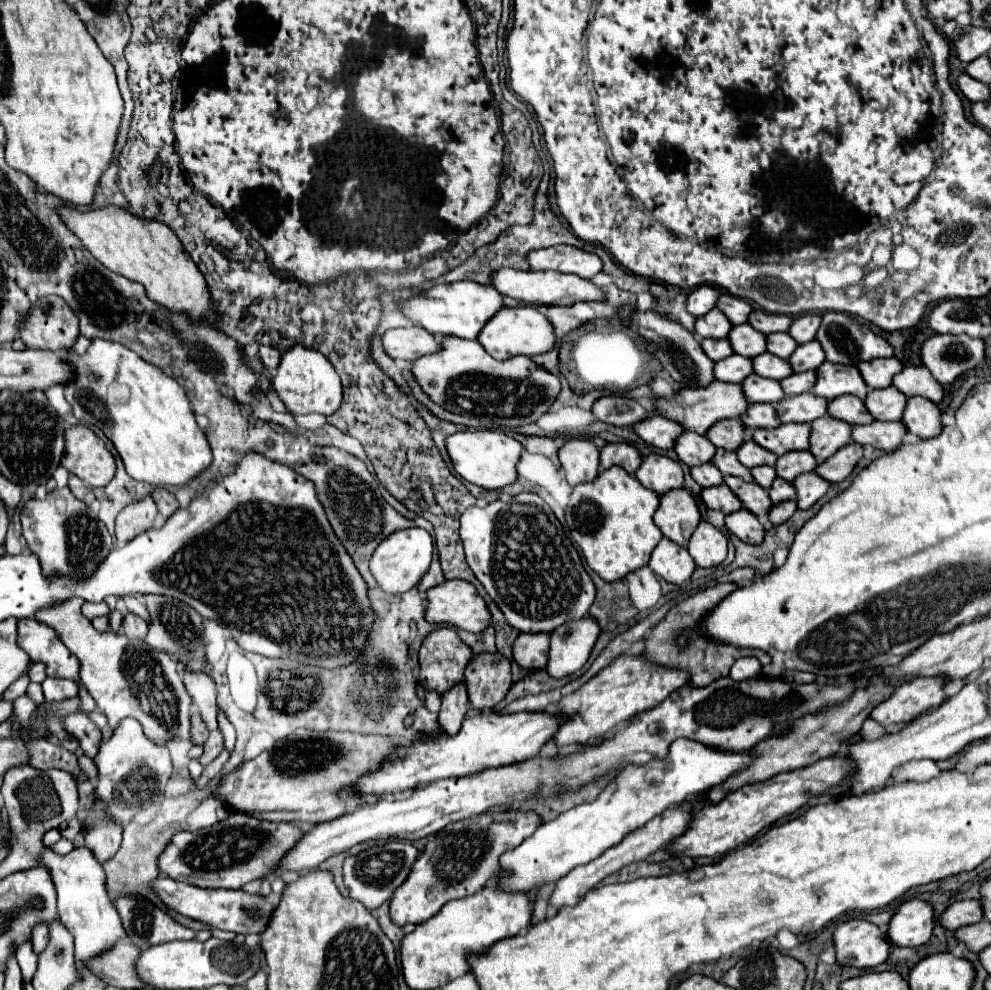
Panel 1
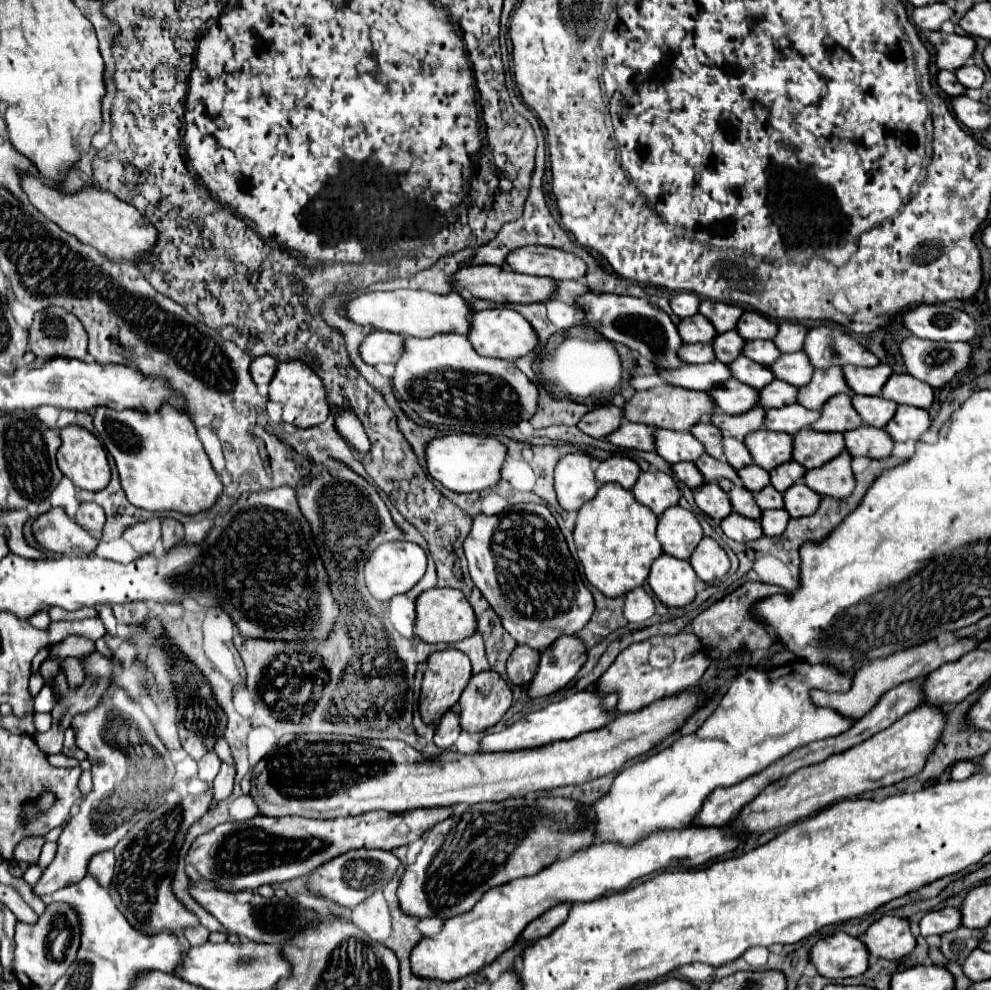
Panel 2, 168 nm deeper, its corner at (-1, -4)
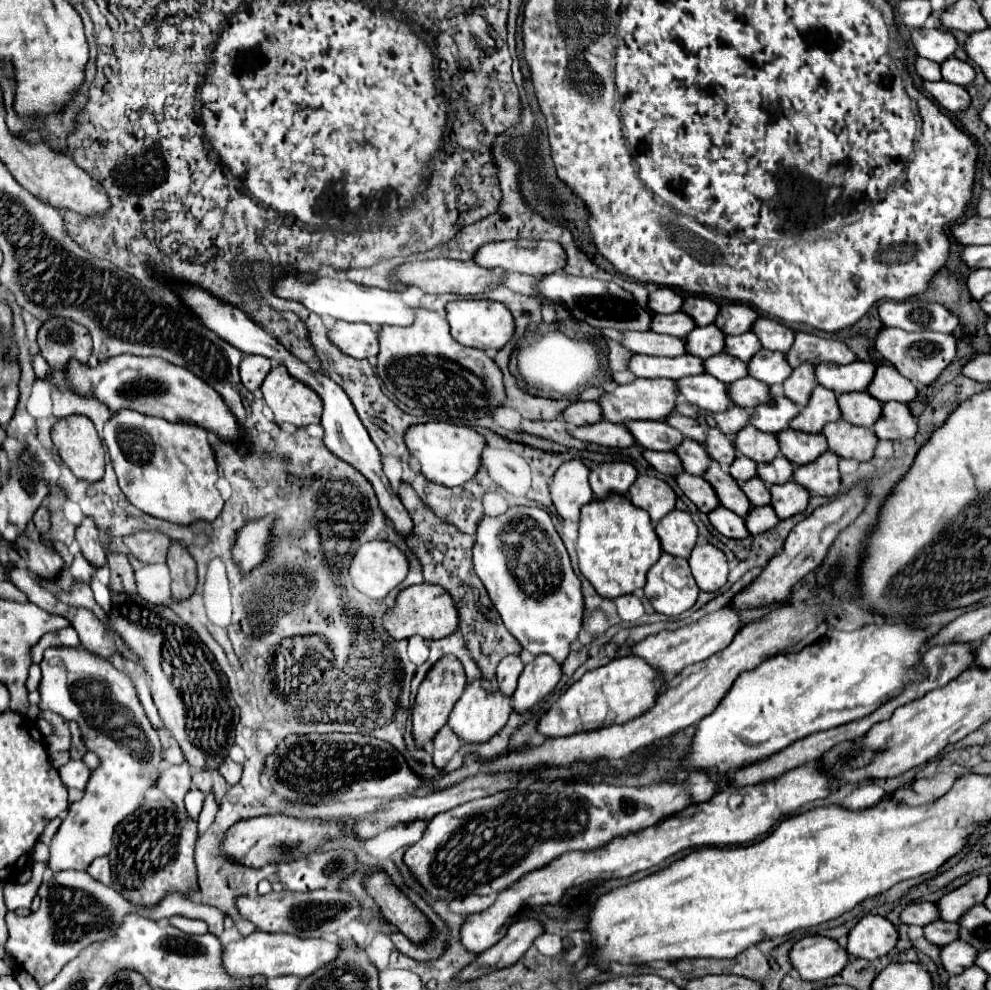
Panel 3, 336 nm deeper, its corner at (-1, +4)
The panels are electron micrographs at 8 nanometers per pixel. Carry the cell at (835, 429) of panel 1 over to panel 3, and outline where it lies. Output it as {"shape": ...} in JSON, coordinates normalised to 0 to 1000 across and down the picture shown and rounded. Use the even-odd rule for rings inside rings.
{"shape":[[[795,432],[791,436],[785,436],[783,444],[785,444],[787,459],[791,463],[795,463],[801,471],[815,469],[836,455],[829,438],[813,438],[813,436]]]}

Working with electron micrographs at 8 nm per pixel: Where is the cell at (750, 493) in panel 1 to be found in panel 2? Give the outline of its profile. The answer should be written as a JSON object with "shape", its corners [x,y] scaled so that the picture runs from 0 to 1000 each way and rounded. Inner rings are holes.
{"shape":[[[727,485],[727,491],[737,501],[741,517],[745,517],[745,519],[749,519],[753,523],[759,523],[759,525],[765,525],[769,521],[769,515],[765,513],[765,509],[761,505],[761,499],[755,493],[745,491],[745,489],[737,487],[737,485]]]}

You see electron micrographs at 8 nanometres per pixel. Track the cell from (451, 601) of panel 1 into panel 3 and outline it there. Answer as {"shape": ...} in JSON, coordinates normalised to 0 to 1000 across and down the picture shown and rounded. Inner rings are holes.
{"shape":[[[422,590],[406,596],[400,602],[398,612],[385,620],[385,632],[398,646],[408,646],[414,642],[426,642],[428,646],[442,646],[454,642],[454,638],[460,638],[462,618],[460,610],[456,610],[448,594],[436,590]]]}

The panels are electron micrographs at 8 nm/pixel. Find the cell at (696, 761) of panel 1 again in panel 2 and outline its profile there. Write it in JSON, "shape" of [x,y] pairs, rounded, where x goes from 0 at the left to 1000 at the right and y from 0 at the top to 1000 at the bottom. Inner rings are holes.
{"shape":[[[807,667],[771,679],[755,675],[739,689],[720,721],[700,741],[688,743],[672,758],[624,780],[616,798],[597,812],[603,826],[599,846],[640,855],[658,840],[692,836],[720,796],[745,792],[807,754],[856,737],[860,727],[842,717],[823,715],[817,709],[817,697],[856,697],[862,677],[840,679],[831,671],[817,673]]]}

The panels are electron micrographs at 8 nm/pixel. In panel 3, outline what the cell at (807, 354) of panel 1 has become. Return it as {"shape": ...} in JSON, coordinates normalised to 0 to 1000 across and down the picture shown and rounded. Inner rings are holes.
{"shape":[[[765,354],[755,364],[755,380],[763,382],[775,390],[789,388],[797,380],[799,372],[795,372],[795,366],[791,364],[789,356],[775,356]]]}

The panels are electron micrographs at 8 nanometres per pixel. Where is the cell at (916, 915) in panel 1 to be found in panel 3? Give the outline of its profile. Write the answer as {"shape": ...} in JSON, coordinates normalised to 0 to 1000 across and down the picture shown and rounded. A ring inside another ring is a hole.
{"shape":[[[872,925],[856,943],[854,962],[862,968],[884,970],[896,964],[906,952],[904,937],[892,925]]]}

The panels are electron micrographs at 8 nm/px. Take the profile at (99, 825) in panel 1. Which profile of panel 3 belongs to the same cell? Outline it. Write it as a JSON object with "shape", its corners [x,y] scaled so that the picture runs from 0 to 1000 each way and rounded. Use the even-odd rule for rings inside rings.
{"shape":[[[101,865],[101,867],[97,867],[91,875],[89,875],[89,879],[87,879],[95,889],[99,889],[99,891],[103,891],[103,893],[111,893],[111,873],[109,873],[109,867],[107,865]]]}

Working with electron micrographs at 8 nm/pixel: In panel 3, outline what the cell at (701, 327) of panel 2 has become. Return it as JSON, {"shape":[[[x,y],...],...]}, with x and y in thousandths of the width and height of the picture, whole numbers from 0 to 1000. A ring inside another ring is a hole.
{"shape":[[[678,315],[678,317],[660,317],[656,325],[656,333],[664,337],[674,337],[674,339],[684,339],[690,341],[694,335],[702,331],[690,315]]]}

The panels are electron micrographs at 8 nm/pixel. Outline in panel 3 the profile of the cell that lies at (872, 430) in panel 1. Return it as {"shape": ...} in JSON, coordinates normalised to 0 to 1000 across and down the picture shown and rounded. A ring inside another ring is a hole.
{"shape":[[[852,424],[834,428],[829,438],[838,457],[848,463],[862,463],[866,467],[876,467],[882,461],[882,451],[886,446],[878,434],[862,428],[852,428]]]}

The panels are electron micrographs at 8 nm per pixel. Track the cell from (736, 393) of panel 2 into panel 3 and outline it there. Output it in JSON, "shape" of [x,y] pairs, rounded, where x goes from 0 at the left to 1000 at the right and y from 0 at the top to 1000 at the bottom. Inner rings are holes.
{"shape":[[[714,378],[694,380],[682,384],[684,398],[698,410],[704,410],[712,416],[731,416],[737,408],[735,402],[731,402],[733,388],[727,388],[727,384],[718,384]]]}

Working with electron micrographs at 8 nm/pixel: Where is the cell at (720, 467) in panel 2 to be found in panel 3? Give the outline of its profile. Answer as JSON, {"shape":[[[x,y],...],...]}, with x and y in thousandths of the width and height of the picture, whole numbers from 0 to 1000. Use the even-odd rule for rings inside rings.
{"shape":[[[690,442],[686,446],[686,453],[682,451],[678,457],[682,457],[682,461],[686,463],[686,467],[690,471],[690,477],[694,477],[694,479],[708,479],[710,473],[714,473],[714,469],[716,469],[710,453],[706,453],[706,448],[696,442]]]}

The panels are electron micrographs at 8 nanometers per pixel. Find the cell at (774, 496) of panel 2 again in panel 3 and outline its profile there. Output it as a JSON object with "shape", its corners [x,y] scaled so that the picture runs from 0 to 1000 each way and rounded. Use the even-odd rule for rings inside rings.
{"shape":[[[763,481],[759,485],[747,487],[747,493],[753,499],[753,503],[757,505],[757,511],[773,511],[775,509],[775,493]]]}

